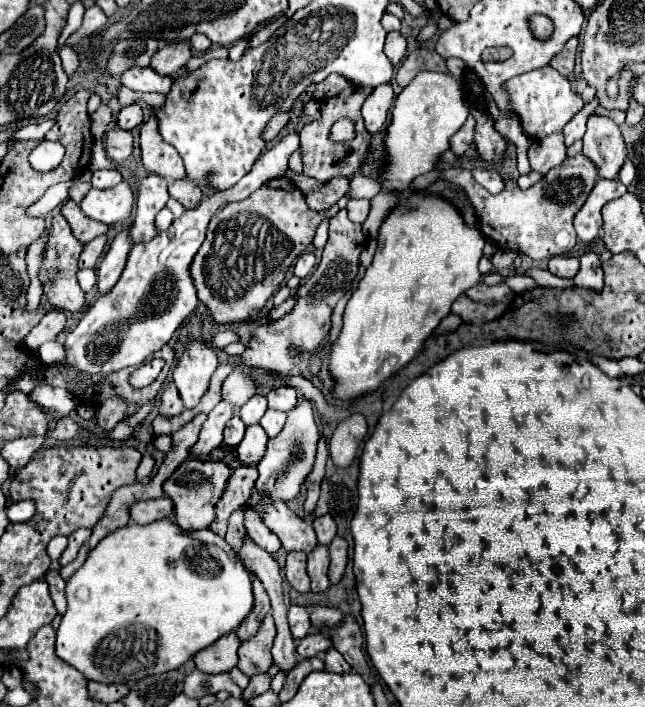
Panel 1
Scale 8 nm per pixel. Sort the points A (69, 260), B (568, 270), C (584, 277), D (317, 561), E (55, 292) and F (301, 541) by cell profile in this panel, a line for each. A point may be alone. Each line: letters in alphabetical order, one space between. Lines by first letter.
A E
B
C
D
F

